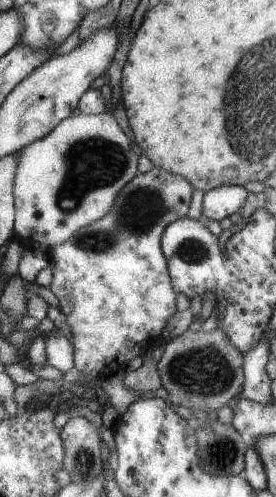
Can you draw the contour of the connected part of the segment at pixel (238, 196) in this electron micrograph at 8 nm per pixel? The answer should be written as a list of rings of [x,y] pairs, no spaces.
[[[240,185],[214,187],[204,192],[201,219],[216,220],[228,218],[244,205],[247,191]]]

